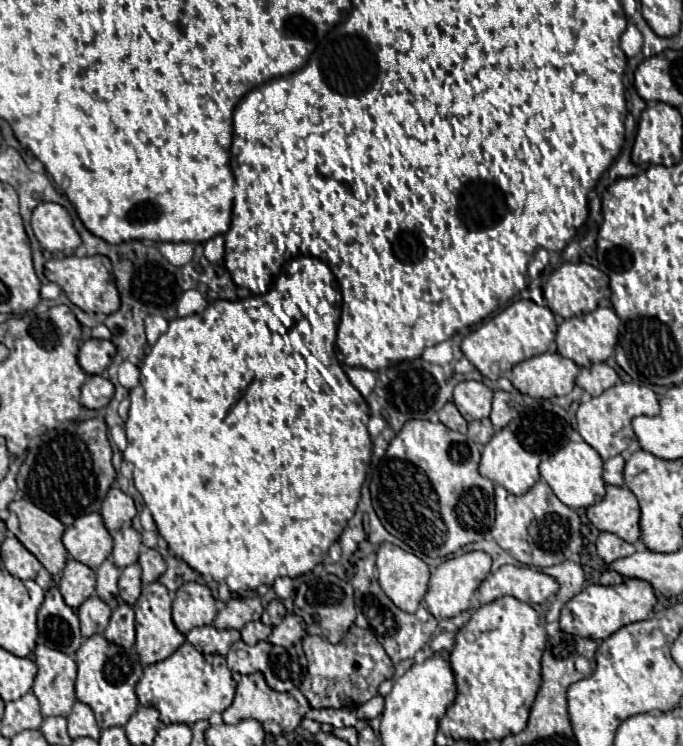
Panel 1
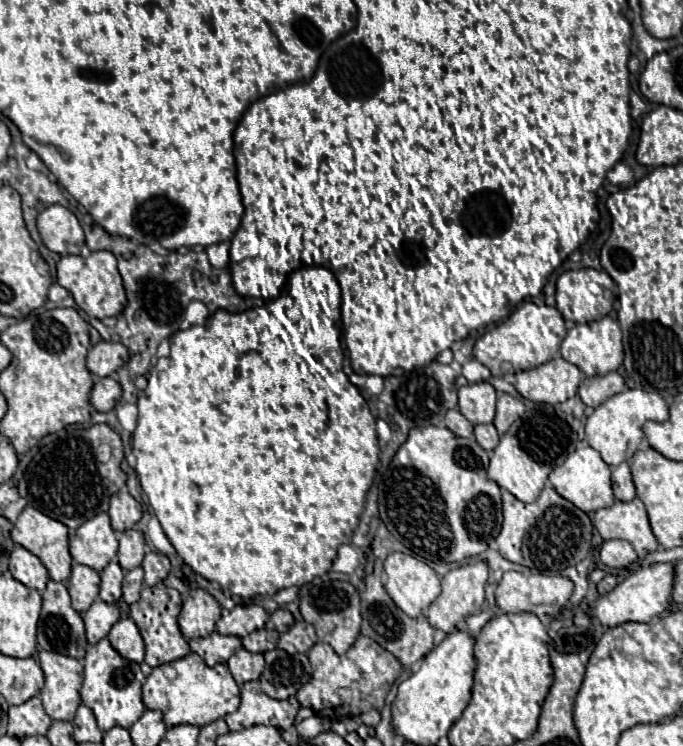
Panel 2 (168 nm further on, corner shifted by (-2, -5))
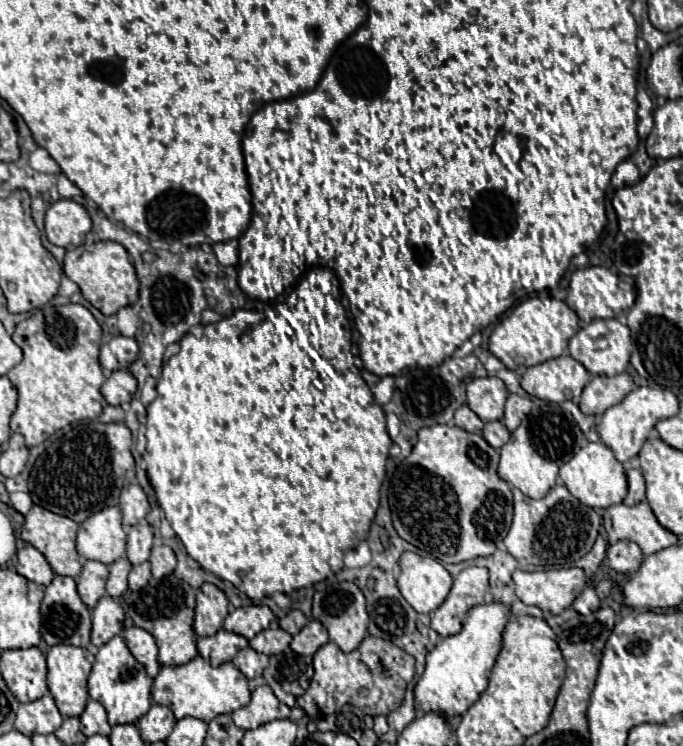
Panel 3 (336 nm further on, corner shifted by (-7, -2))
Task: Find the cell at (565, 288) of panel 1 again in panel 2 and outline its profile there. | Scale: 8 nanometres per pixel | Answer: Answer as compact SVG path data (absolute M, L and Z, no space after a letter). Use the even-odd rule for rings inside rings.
M583 268L583 270L563 272L557 280L557 308L565 320L571 320L577 324L587 324L587 322L599 320L613 308L614 294L610 287L614 286L614 281L604 271Z

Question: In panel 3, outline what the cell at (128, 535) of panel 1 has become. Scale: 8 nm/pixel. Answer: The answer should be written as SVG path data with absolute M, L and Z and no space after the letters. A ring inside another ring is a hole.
M144 519L138 525L130 527L128 543L126 543L126 555L128 555L128 561L132 565L140 565L140 563L148 561L150 549L152 549L152 539L154 539L152 525L148 525Z

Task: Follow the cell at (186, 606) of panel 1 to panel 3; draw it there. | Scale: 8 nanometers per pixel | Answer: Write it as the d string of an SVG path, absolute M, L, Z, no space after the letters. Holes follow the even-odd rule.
M204 583L196 595L196 609L194 609L196 635L200 637L214 635L222 627L226 615L228 615L226 595L212 583Z

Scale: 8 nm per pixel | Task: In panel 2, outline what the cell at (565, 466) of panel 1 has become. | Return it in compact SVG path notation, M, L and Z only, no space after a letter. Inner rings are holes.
M585 446L585 448L569 453L565 462L549 474L549 482L565 500L573 502L583 512L595 512L599 508L609 508L615 502L613 488L611 488L611 470L603 462L601 454L591 446Z

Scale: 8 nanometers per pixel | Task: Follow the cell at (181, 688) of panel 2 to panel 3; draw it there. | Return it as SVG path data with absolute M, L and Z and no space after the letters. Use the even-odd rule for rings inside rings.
M196 655L192 661L184 665L168 665L168 667L164 665L158 677L154 679L152 699L158 705L170 707L176 719L196 717L202 721L212 721L222 713L232 713L248 705L250 689L246 677L232 663L222 663L218 667L212 667L206 659Z

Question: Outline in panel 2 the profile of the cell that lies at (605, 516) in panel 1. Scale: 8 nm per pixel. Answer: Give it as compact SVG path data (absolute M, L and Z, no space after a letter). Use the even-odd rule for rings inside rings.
M639 498L631 502L615 500L611 508L597 510L593 516L593 524L599 530L603 540L621 538L621 540L631 542L637 552L639 562L647 554L659 550L659 542L649 526L645 506Z

